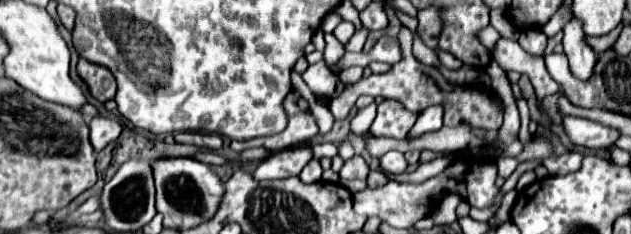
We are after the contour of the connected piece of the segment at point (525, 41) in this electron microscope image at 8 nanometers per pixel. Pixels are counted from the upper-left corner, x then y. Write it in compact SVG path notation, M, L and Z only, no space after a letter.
M523 31L519 37L519 45L529 53L529 55L543 55L547 47L547 37L541 31Z

